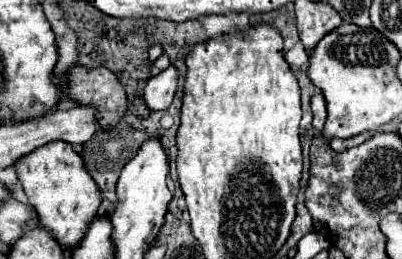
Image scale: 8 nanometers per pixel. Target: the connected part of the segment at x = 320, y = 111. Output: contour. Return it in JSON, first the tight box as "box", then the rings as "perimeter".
{"box":[311,92,327,130],"perimeter":[[[315,92],[311,98],[311,110],[313,110],[313,126],[315,130],[321,130],[327,118],[327,106],[325,106],[325,98],[321,92]]]}

